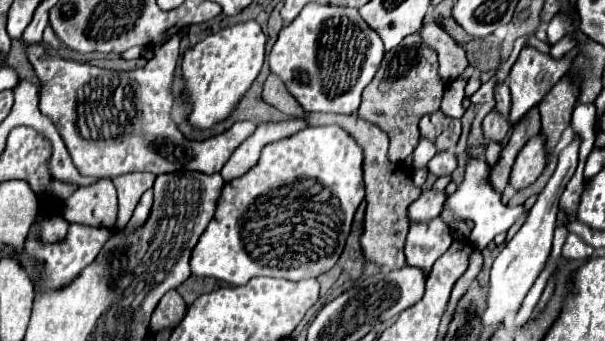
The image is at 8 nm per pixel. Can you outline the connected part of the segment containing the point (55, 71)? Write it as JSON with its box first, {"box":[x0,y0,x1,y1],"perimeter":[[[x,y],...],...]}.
{"box":[25,37,255,177],"perimeter":[[[171,37],[167,43],[159,45],[155,49],[155,57],[147,61],[145,67],[139,67],[133,71],[109,71],[109,69],[87,65],[87,63],[67,61],[57,55],[49,55],[43,43],[25,45],[25,53],[41,81],[39,107],[43,115],[53,119],[53,123],[57,125],[59,135],[63,137],[67,151],[81,175],[115,177],[115,175],[125,175],[133,171],[149,171],[153,175],[175,173],[175,171],[199,171],[207,175],[219,173],[221,167],[233,155],[233,151],[255,131],[255,123],[237,121],[221,135],[209,137],[205,141],[189,141],[183,137],[183,133],[171,119],[171,105],[173,105],[171,83],[173,83],[177,57],[179,57],[179,37]]]}

